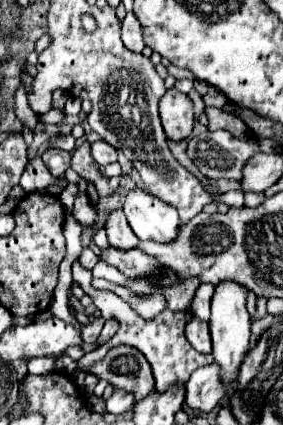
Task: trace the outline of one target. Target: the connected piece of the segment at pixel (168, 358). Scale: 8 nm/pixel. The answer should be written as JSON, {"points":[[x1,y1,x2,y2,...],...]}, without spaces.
{"points":[[79,261,73,263,73,279,85,289,87,295,93,297,95,307,97,307,101,313,105,313,105,317,115,317,115,319,121,323,121,327,119,327,119,331,113,335,113,339,109,339,107,343,103,343,101,347,97,347,95,351,83,355,83,357,77,361,77,371,87,373,95,361,101,361,101,357,107,355,109,349,113,349,113,347,117,347,117,345,131,345,131,347,139,349,139,351,147,357,147,361,149,361,149,365,151,365,151,369,153,369,155,389,157,389,157,391,165,391,165,389,169,389,169,387,173,387,173,385,185,385,185,383,189,381,189,375,191,375,197,367,209,365,209,363,213,361,211,355,197,353,197,351,189,345,189,341,187,341,187,337,185,337,185,325,187,325,187,321,189,321,189,311,179,311,179,313,161,311,155,319,145,321,145,319,141,319,141,317,129,307,129,303,125,303,125,301,123,301,121,297,117,297,115,293,93,289,91,283,89,283,89,269,81,267]]}

